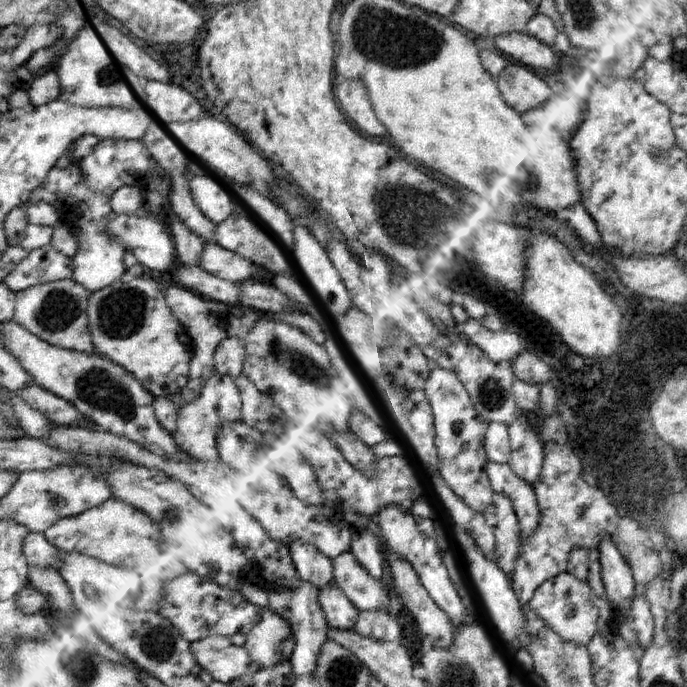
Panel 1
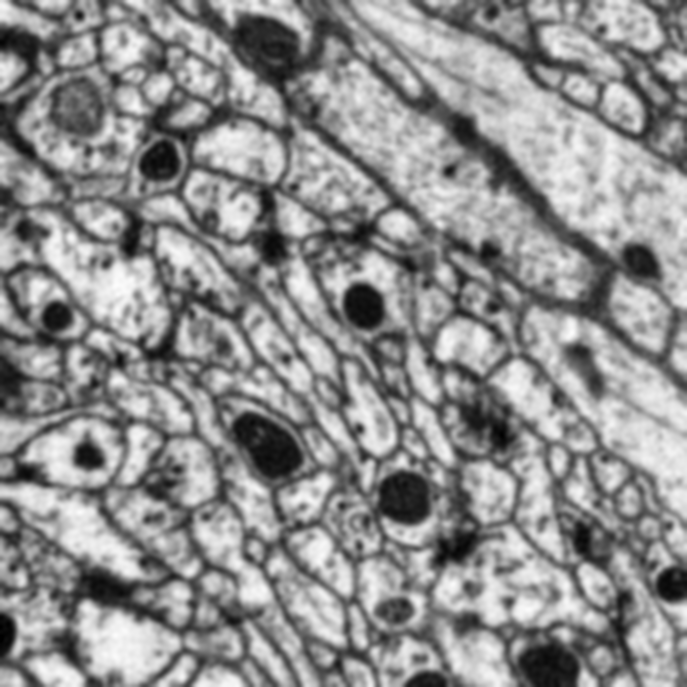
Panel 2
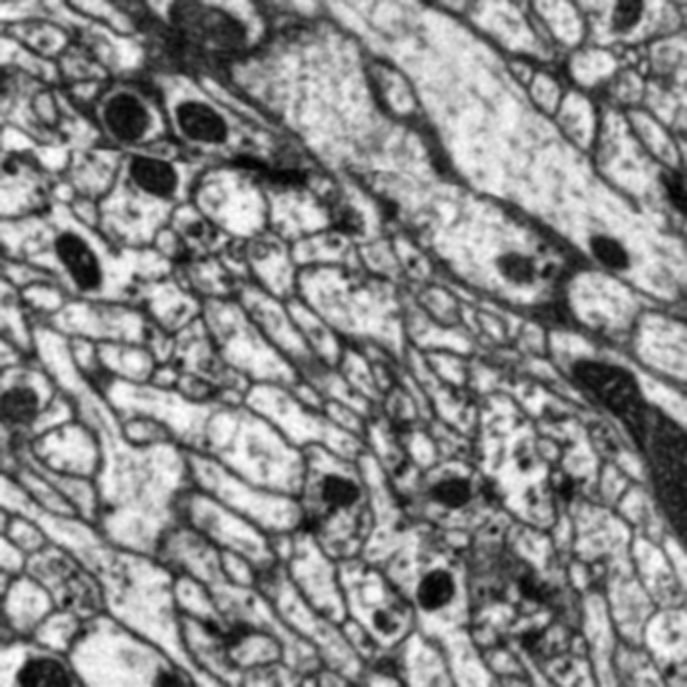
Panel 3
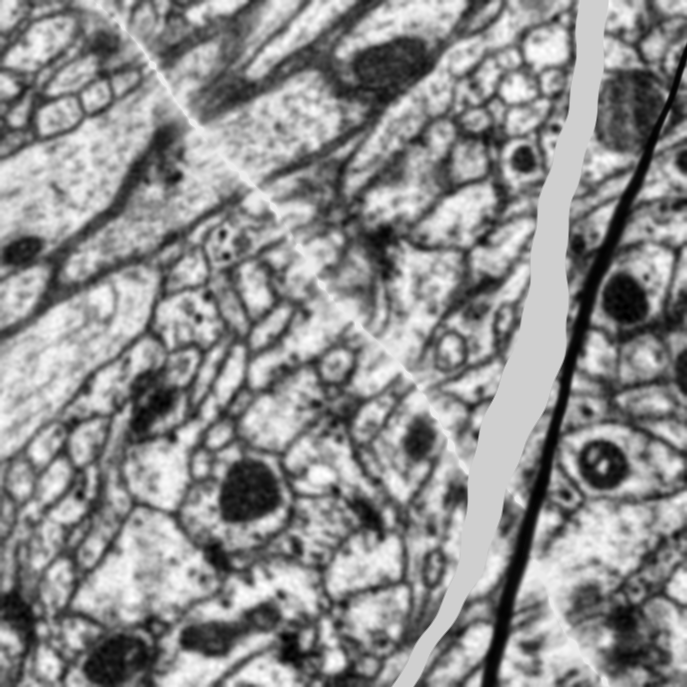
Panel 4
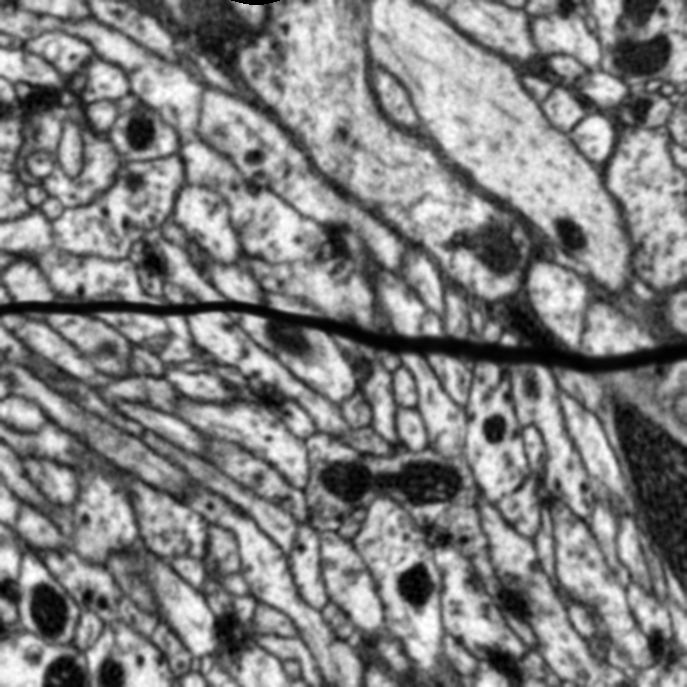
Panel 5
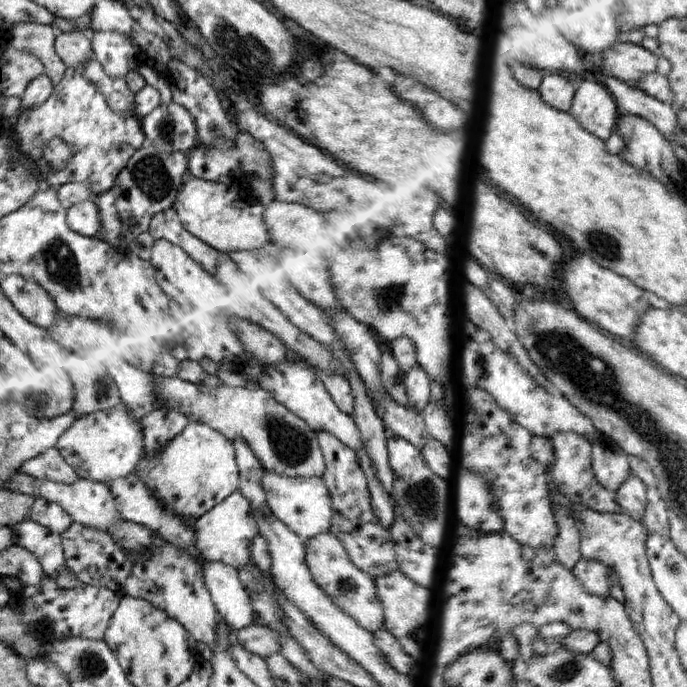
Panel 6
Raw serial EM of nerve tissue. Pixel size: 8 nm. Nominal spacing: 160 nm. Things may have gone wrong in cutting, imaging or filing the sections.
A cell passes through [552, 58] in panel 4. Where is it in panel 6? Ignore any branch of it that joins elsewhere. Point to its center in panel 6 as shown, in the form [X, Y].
[117, 55]

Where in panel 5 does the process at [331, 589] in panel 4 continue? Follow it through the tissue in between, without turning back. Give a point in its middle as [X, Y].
[305, 557]

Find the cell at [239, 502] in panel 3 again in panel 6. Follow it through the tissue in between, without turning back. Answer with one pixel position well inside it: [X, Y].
[306, 507]

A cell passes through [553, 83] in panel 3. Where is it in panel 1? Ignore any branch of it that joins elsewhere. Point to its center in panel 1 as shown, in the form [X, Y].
[523, 90]

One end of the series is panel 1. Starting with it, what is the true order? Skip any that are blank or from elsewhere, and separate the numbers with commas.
1, 5, 3, 6, 2, 4

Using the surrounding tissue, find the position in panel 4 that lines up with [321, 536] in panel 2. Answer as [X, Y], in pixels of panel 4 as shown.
[367, 544]

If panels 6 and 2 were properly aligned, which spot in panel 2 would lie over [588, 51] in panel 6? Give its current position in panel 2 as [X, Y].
[609, 46]

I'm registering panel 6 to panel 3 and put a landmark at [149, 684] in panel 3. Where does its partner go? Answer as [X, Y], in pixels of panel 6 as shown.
[170, 663]

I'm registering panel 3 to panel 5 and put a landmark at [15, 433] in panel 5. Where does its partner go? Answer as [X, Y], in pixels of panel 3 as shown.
[43, 469]

